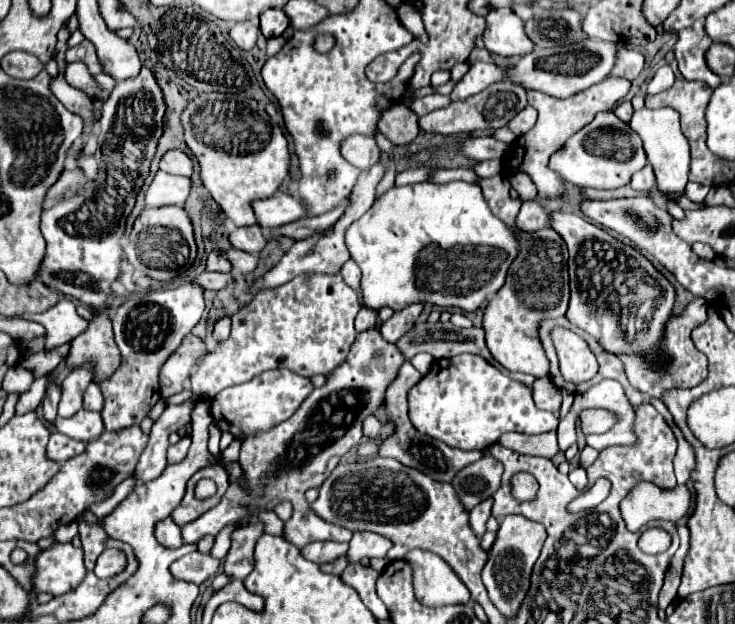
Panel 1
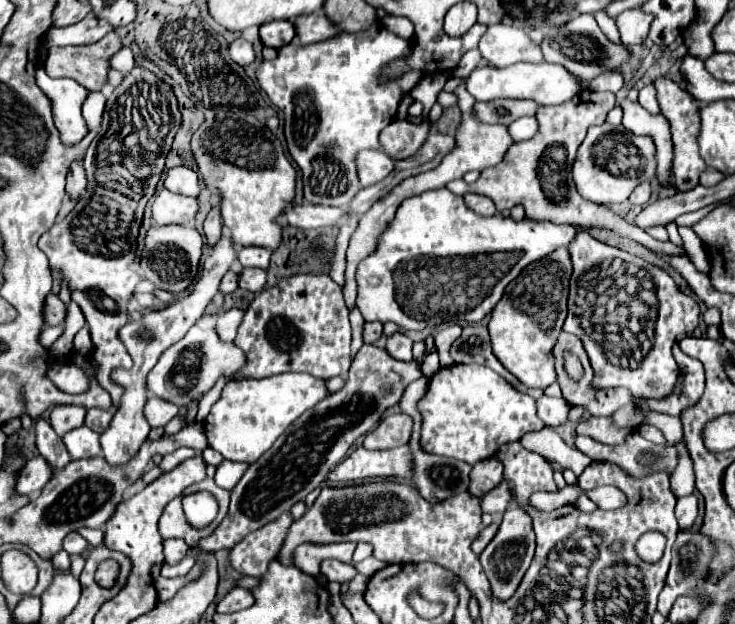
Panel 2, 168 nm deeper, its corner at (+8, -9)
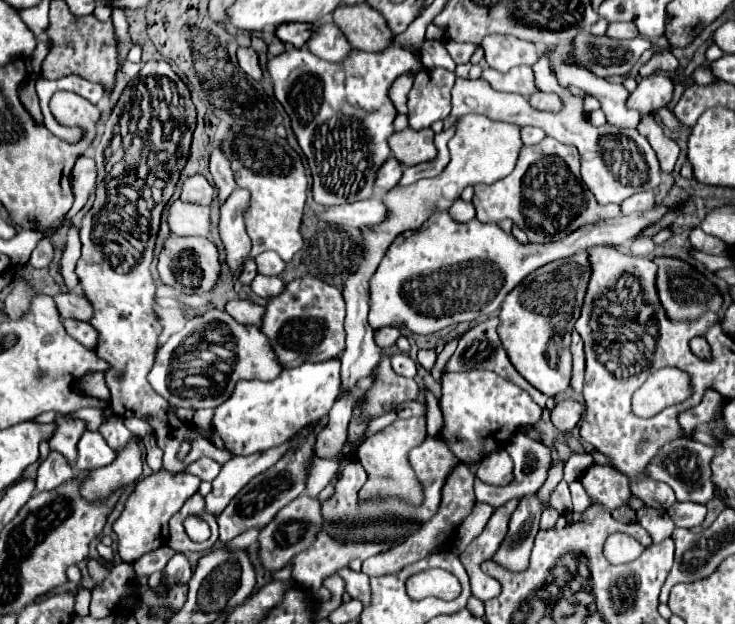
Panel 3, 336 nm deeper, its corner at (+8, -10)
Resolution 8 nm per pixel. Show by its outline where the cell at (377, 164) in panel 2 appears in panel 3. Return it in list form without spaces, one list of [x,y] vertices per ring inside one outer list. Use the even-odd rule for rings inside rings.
[[[390,156],[390,158],[386,160],[386,164],[378,170],[376,190],[378,190],[378,192],[384,192],[384,190],[394,188],[394,186],[400,182],[402,172],[404,172],[404,166],[402,166],[394,156]]]

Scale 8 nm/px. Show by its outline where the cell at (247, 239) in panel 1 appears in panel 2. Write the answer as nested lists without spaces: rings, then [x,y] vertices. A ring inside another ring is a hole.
[[[248,245],[248,247],[242,247],[238,251],[238,261],[244,267],[260,267],[260,269],[266,269],[268,263],[270,263],[270,253],[272,251],[264,249],[264,247]]]

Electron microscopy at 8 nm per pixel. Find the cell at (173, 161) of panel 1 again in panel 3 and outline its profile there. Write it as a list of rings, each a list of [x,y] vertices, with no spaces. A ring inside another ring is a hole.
[[[200,174],[188,178],[184,182],[184,188],[182,188],[182,194],[180,194],[180,198],[184,202],[202,204],[202,206],[210,206],[214,196],[216,196],[216,188],[204,176],[200,176]]]

